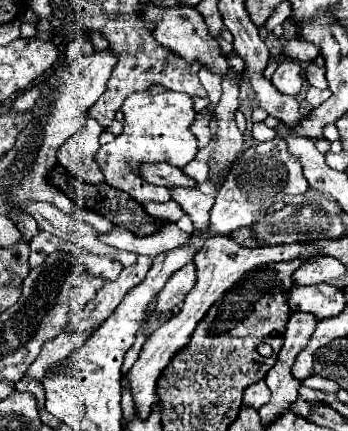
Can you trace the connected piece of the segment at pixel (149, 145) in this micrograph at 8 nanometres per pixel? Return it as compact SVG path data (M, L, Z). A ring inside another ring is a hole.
M170 90L154 96L148 91L143 91L128 96L120 109L124 113L124 131L112 143L102 145L96 155L96 161L106 177L106 183L114 189L128 193L142 205L170 201L170 191L166 187L150 185L138 175L138 165L144 161L166 161L170 165L184 167L188 161L194 159L194 155L198 153L198 141L190 133L190 125L194 121L192 99L186 93Z

